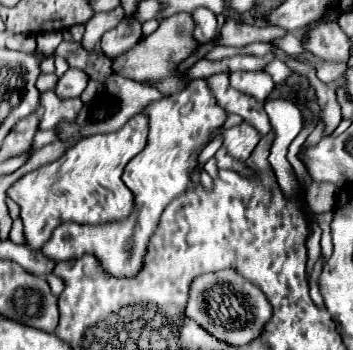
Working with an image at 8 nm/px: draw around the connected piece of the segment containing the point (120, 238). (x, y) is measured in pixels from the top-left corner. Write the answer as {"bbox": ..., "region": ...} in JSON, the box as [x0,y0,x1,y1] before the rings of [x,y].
{"bbox":[42,80,226,278],"region":[[[194,80],[184,90],[150,104],[144,114],[150,120],[148,144],[126,164],[122,174],[124,184],[134,196],[134,212],[124,220],[108,224],[60,224],[42,248],[48,258],[60,262],[80,258],[84,254],[94,254],[96,258],[100,258],[102,266],[114,276],[128,278],[138,274],[138,268],[142,266],[142,256],[146,254],[148,238],[152,236],[162,210],[188,188],[190,172],[196,166],[200,148],[204,148],[204,144],[208,142],[210,132],[214,128],[220,128],[226,120],[226,112],[218,108],[204,80]]]}

